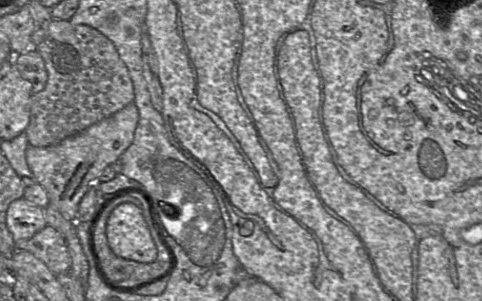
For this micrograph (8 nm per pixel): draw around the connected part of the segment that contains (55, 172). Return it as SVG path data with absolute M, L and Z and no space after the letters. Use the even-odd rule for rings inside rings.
M133 102L57 144L47 147L32 145L27 147L26 162L34 174L36 183L45 188L49 195L50 204L65 218L76 222L79 203L89 187L94 185L99 174L106 167L119 160L132 144L138 119L138 109Z

